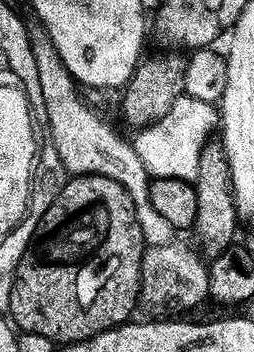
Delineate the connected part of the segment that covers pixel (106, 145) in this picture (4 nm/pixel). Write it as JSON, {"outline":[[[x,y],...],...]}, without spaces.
{"outline":[[[43,30],[29,31],[28,37],[34,50],[34,60],[38,62],[38,84],[42,86],[42,110],[50,118],[50,133],[62,165],[72,176],[105,176],[118,182],[134,202],[134,210],[138,222],[142,226],[144,243],[148,246],[166,245],[174,240],[174,229],[154,206],[150,206],[148,186],[150,173],[138,158],[133,145],[124,141],[82,97],[79,96],[78,85],[66,70],[62,58],[58,58],[58,50],[54,50],[54,42],[50,42]]]}

